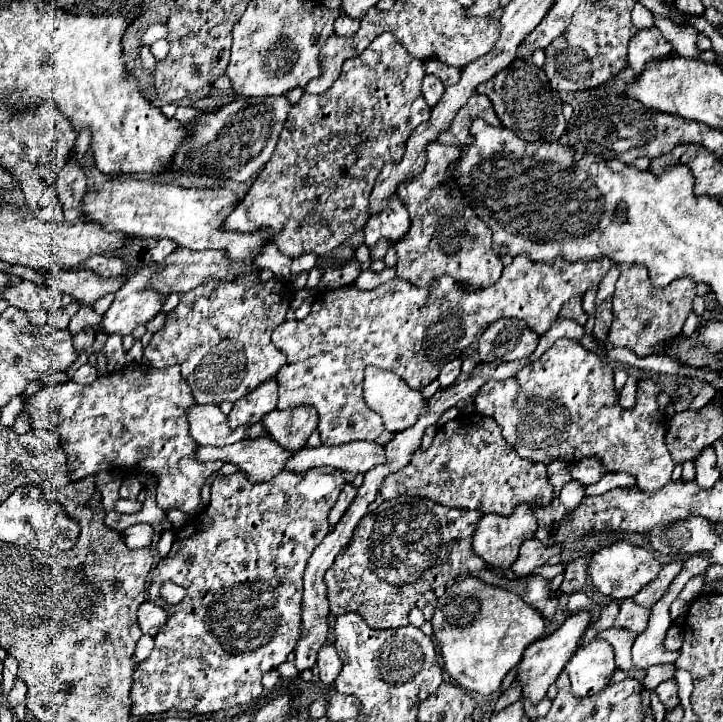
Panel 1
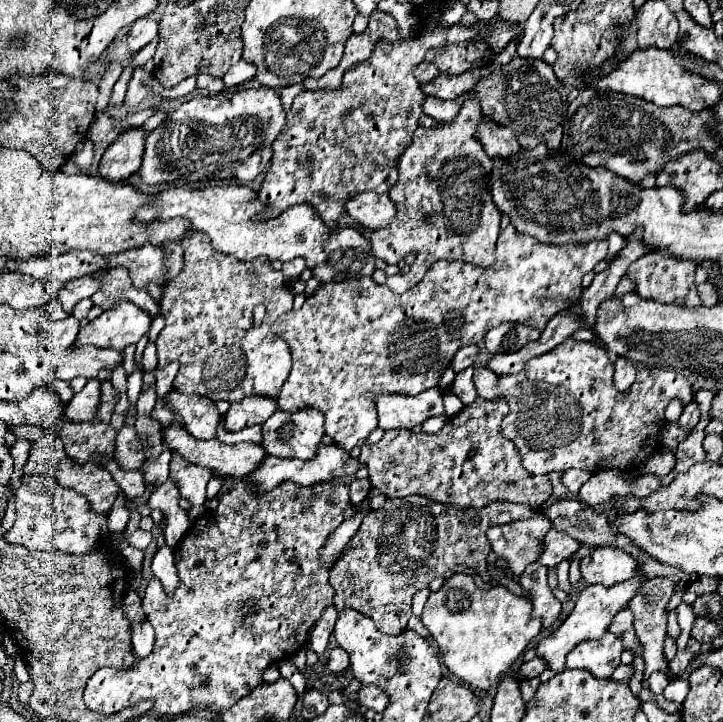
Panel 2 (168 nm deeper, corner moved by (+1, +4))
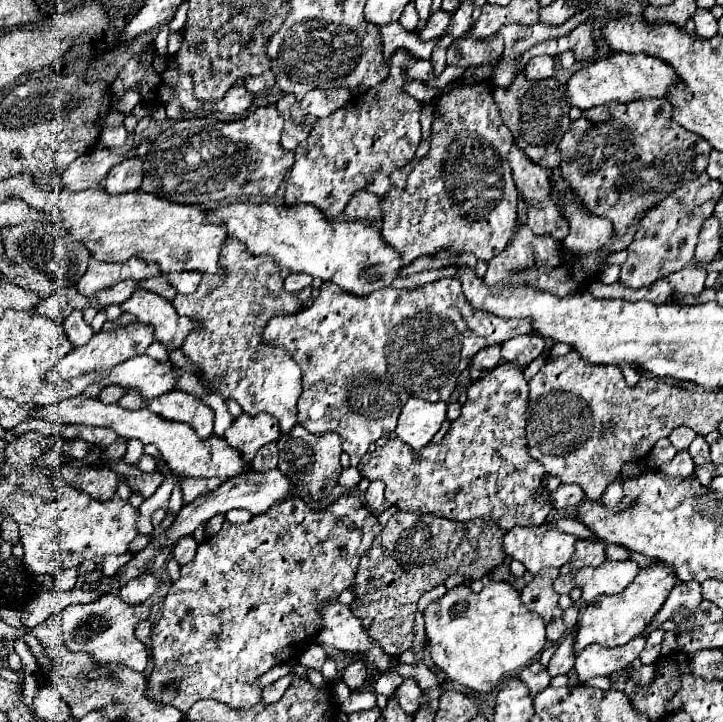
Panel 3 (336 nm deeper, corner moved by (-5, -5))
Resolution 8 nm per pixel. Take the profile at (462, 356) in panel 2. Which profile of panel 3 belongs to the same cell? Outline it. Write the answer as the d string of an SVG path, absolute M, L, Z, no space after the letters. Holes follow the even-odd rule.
M495 344L495 346L487 346L479 354L475 354L471 366L477 366L481 370L493 370L499 362L501 362L501 344Z

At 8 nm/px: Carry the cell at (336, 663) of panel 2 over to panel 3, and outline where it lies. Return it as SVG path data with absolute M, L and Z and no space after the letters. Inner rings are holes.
M355 660L345 668L343 674L343 682L351 688L351 690L359 690L365 682L367 682L367 666L363 660Z

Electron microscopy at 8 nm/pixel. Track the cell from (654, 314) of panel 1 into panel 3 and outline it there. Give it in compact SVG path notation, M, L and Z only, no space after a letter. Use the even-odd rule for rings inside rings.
M697 266L697 268L683 268L677 274L671 274L667 278L669 278L669 282L675 288L673 294L693 294L693 296L697 296L705 288L707 270L701 268L701 266Z

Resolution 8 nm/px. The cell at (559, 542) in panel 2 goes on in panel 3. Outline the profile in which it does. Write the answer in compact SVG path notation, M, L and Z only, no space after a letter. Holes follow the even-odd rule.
M579 540L577 546L575 546L575 554L573 558L561 568L561 574L569 574L569 572L575 572L583 566L591 566L591 568L597 568L605 562L605 544L603 542L597 542L597 540Z

